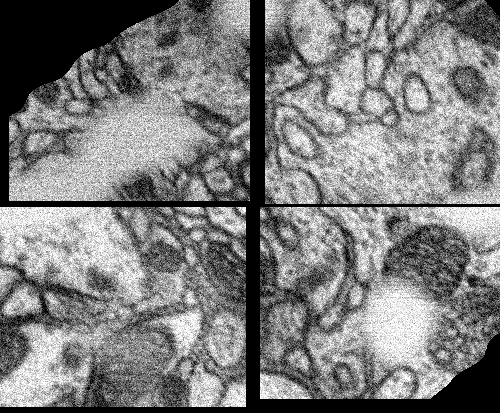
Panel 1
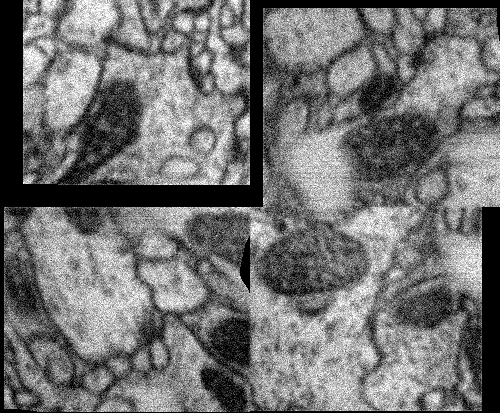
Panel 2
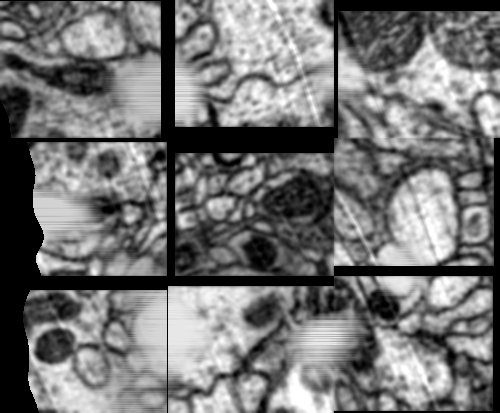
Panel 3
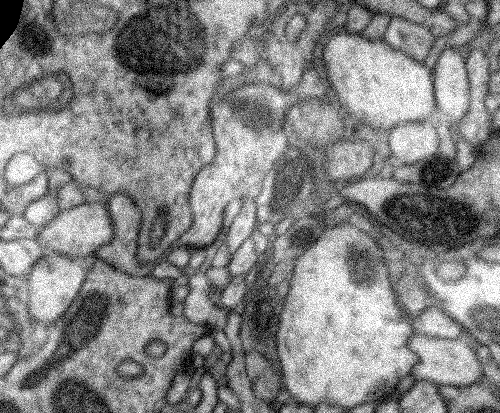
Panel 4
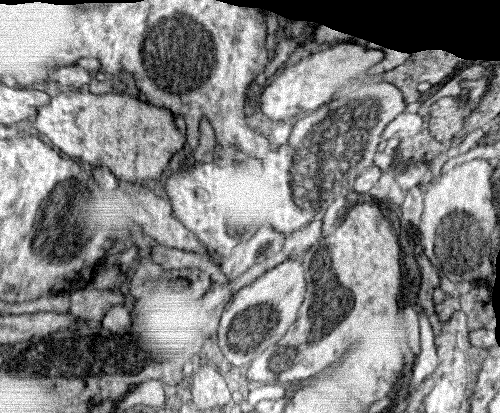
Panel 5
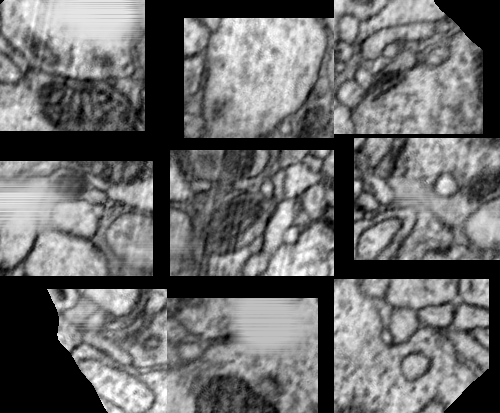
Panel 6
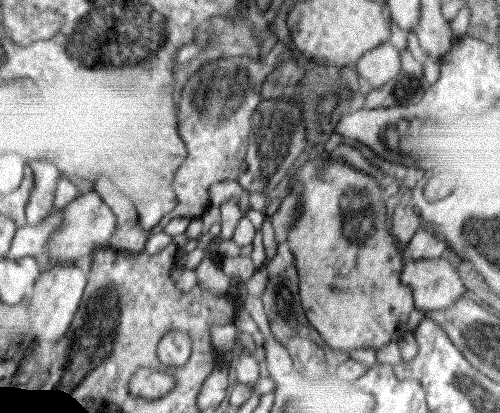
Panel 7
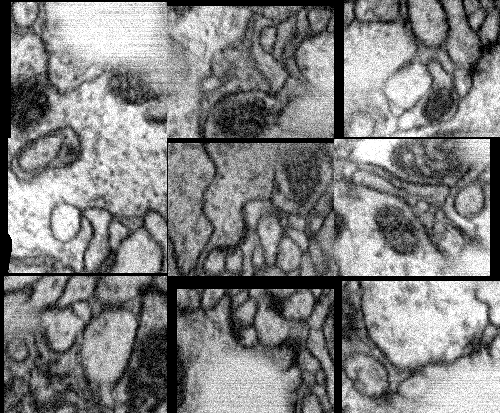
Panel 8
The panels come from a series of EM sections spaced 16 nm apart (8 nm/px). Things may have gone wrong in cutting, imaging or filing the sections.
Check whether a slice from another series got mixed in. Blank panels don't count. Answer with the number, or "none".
5

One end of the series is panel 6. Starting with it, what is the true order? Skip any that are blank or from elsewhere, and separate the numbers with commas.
6, 1, 3, 4, 2, 8, 7

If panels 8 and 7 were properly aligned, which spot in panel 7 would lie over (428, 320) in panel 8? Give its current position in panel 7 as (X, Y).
(358, 307)

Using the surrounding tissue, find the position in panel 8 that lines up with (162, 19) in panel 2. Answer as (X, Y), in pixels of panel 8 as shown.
(193, 261)

